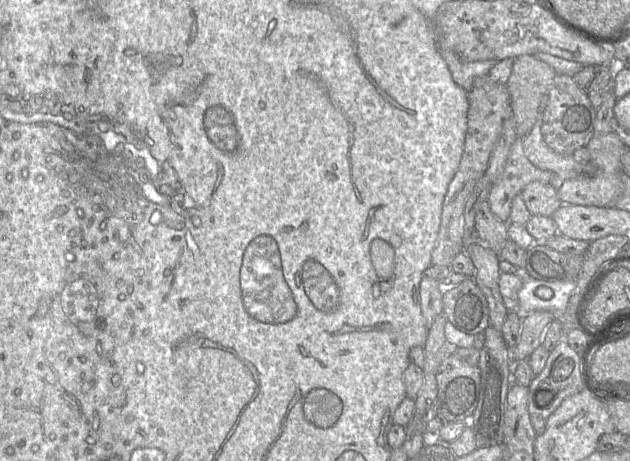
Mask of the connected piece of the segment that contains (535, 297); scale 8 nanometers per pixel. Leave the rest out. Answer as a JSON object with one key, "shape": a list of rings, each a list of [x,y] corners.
{"shape":[[[523,277],[524,284],[518,294],[518,311],[530,314],[538,311],[548,311],[554,315],[555,320],[561,320],[570,297],[577,287],[576,281],[543,281],[531,277]]]}

